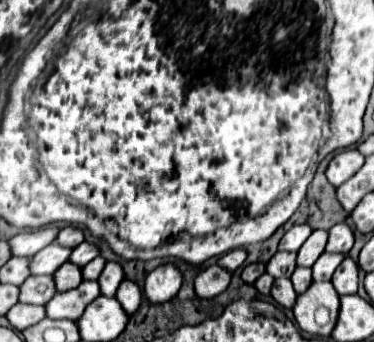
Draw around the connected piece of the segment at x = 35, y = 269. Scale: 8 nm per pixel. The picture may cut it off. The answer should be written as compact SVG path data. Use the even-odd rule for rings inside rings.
M52 242L50 246L40 250L32 258L32 262L30 262L32 274L54 274L64 262L68 262L70 250L72 248L64 248L64 246L58 246L56 242Z

